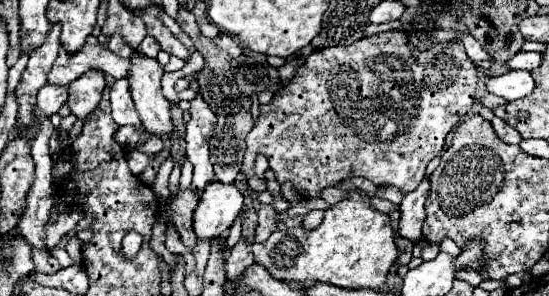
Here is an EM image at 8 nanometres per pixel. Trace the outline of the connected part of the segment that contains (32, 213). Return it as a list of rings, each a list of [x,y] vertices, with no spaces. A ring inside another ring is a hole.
[[[43,119],[37,129],[33,147],[31,147],[31,155],[33,155],[33,161],[37,167],[35,183],[27,197],[27,209],[17,225],[21,231],[21,237],[29,245],[33,245],[35,249],[41,249],[41,251],[49,251],[45,245],[45,225],[49,223],[49,211],[55,205],[53,187],[51,187],[53,185],[53,177],[51,177],[53,159],[47,149],[51,133],[53,133],[51,121]]]

